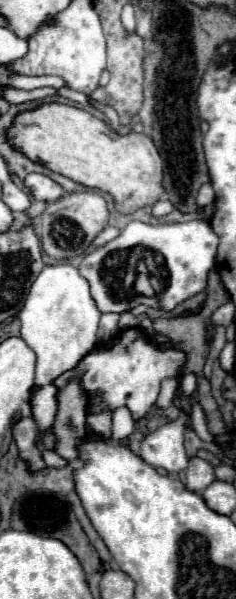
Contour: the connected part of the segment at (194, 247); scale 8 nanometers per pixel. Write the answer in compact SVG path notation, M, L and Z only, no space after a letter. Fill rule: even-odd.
M194 219L186 223L158 223L158 225L130 221L116 239L108 241L106 245L98 247L94 253L84 257L84 261L80 263L80 275L90 283L92 297L100 313L126 313L138 305L174 311L186 299L206 291L208 273L210 269L216 267L216 247L218 247L218 237L212 231L210 223L204 219ZM136 247L160 253L168 267L168 287L154 297L144 297L134 293L132 277L136 277Z

